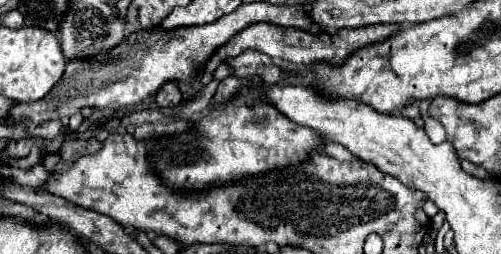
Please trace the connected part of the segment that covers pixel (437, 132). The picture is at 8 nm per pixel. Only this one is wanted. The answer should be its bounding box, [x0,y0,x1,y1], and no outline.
[419,101,446,144]

